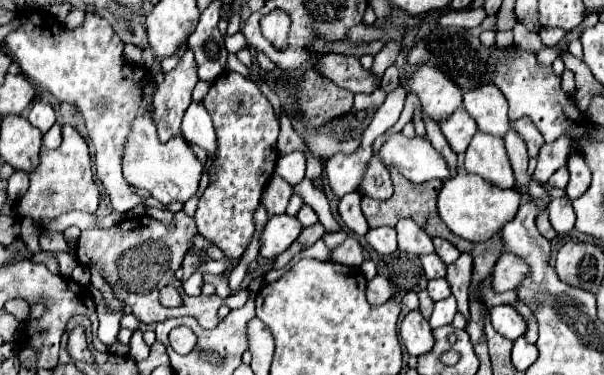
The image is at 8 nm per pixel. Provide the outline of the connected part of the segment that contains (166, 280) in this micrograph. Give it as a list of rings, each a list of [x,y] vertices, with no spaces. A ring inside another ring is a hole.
[[[179,211],[175,215],[175,229],[169,231],[161,221],[155,221],[149,215],[143,215],[143,227],[133,227],[133,223],[121,221],[117,225],[113,225],[111,229],[93,229],[93,231],[81,231],[79,239],[77,239],[77,247],[75,247],[75,255],[79,265],[87,267],[87,269],[97,269],[105,281],[111,285],[115,297],[119,301],[125,303],[125,307],[143,323],[159,323],[159,321],[167,321],[171,317],[183,317],[183,315],[191,315],[199,321],[199,325],[203,329],[213,329],[219,319],[217,319],[217,309],[225,303],[229,309],[239,309],[245,305],[249,291],[241,289],[237,293],[231,293],[229,297],[219,297],[215,295],[199,295],[199,297],[189,297],[183,287],[181,281],[175,279],[175,271],[181,267],[183,263],[183,255],[185,251],[191,249],[191,235],[197,233],[195,221],[191,217],[187,217],[183,211]],[[163,285],[173,285],[181,295],[183,295],[183,307],[177,309],[169,309],[163,307],[157,301],[159,289]]]

